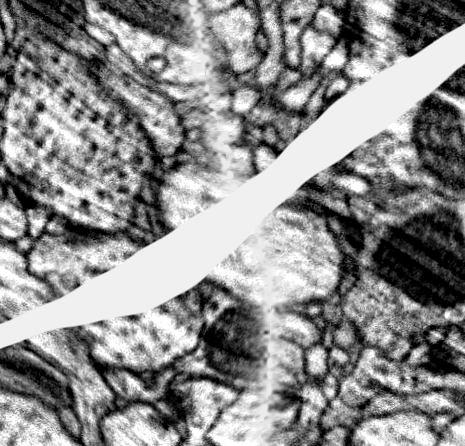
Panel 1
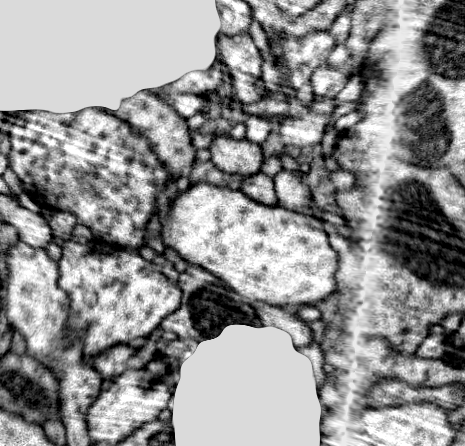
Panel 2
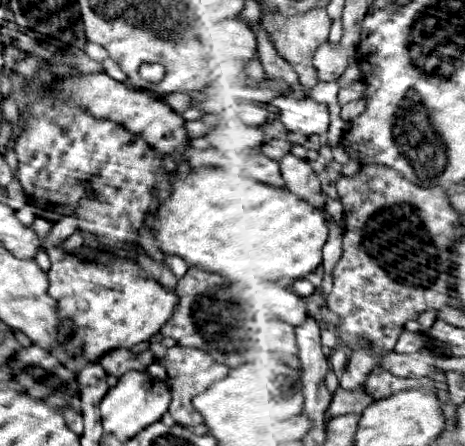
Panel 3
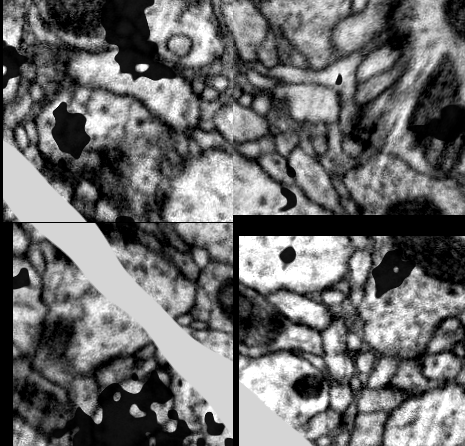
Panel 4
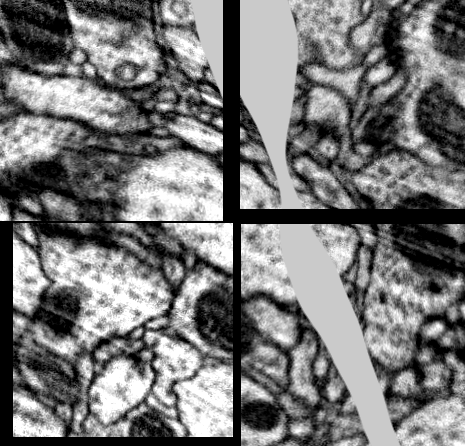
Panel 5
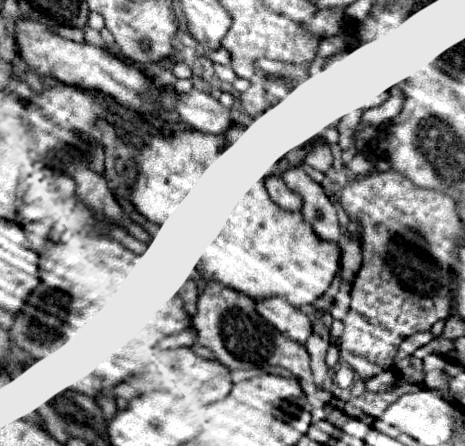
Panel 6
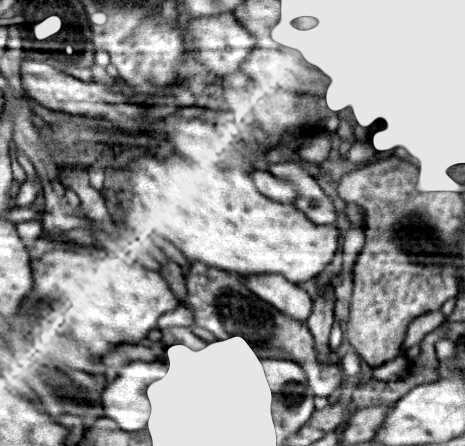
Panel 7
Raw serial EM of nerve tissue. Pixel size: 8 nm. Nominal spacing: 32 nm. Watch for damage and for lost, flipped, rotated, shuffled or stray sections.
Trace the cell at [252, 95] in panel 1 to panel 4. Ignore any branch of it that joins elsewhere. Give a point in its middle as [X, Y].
[262, 104]

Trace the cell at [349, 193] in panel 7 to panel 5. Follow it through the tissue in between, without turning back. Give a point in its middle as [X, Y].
[416, 263]

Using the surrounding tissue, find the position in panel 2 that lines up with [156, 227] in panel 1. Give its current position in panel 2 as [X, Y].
[167, 248]

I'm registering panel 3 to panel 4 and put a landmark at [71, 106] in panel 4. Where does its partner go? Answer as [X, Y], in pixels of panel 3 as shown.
[52, 135]

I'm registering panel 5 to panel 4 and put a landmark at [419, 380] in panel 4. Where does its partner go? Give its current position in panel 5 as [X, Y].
[417, 391]

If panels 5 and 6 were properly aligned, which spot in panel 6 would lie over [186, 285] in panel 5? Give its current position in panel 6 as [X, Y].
[201, 302]

